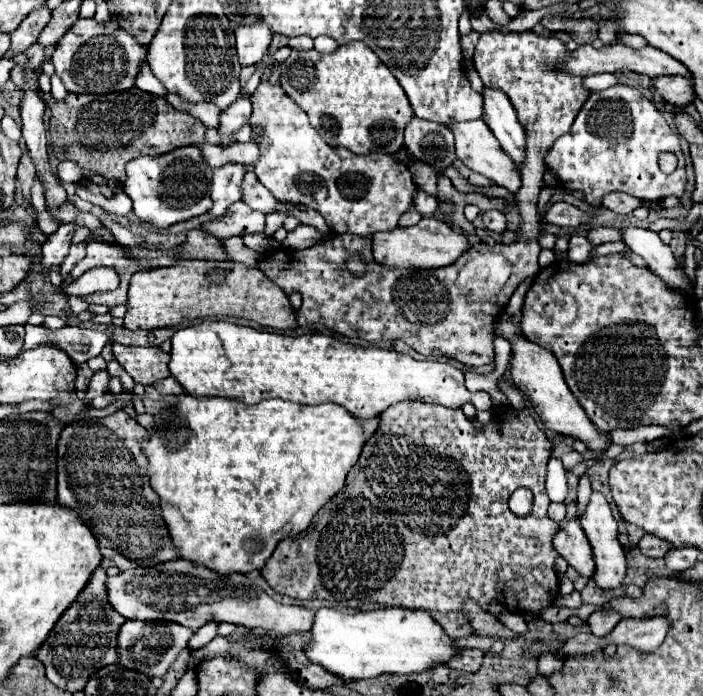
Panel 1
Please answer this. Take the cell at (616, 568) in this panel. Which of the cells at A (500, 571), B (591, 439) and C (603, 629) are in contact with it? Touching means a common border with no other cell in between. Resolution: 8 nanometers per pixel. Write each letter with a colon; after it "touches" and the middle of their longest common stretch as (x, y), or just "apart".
A: apart
B: apart
C: apart

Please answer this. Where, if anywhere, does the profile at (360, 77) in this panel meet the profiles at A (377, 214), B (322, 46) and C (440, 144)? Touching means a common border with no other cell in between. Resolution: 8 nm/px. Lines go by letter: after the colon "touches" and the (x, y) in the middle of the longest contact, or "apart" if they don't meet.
A: touches (320, 134)
B: touches (325, 53)
C: touches (404, 130)

